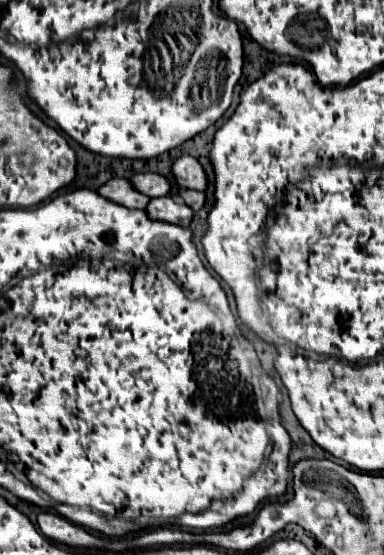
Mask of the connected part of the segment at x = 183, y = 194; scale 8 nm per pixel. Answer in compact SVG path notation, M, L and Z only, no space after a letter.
M180 190L178 196L184 200L186 206L190 206L194 212L198 212L204 206L204 192L198 190Z

